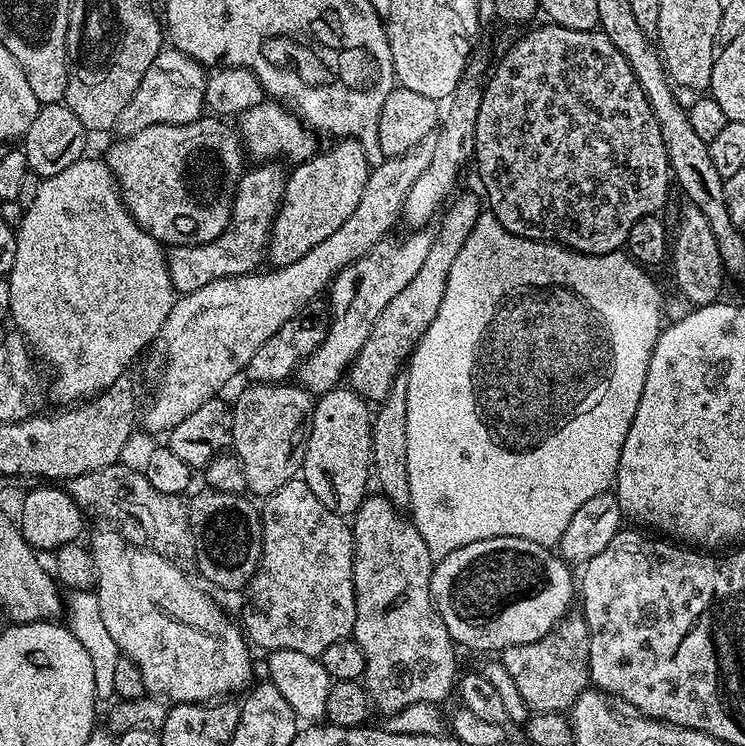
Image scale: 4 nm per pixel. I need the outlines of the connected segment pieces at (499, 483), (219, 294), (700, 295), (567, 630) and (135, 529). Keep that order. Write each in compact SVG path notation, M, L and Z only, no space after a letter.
M491 214L480 215L470 238L466 238L466 246L458 250L458 258L454 258L454 266L450 266L442 306L438 306L438 318L430 322L426 334L418 341L406 364L406 466L410 474L412 499L410 519L422 538L428 540L433 557L445 556L470 542L495 536L526 538L545 546L559 545L578 506L594 498L594 494L602 494L613 487L618 462L622 458L622 442L626 442L626 434L630 434L630 422L634 422L634 414L642 398L642 386L646 382L648 360L662 331L660 288L655 279L648 284L653 278L651 275L646 280L646 276L636 276L636 316L616 316L616 328L608 328L608 332L600 328L600 332L596 332L596 352L608 352L608 364L584 364L584 332L588 332L588 328L580 328L580 324L576 324L576 332L572 332L572 296L576 296L576 292L572 292L572 284L580 280L580 272L588 272L588 264L584 264L584 260L576 260L576 252L571 248L510 234L510 230L503 228L498 218Z
M435 135L427 136L418 146L406 150L406 154L387 157L381 165L371 169L354 214L350 214L326 242L318 242L310 254L302 254L298 262L290 262L284 268L273 267L272 272L257 270L246 276L222 278L210 282L210 286L202 286L202 290L183 293L172 305L154 341L154 348L164 352L164 365L160 368L152 405L145 412L143 409L143 427L145 424L152 432L167 434L182 418L190 418L202 402L217 399L223 393L220 391L247 369L250 358L254 358L266 338L274 338L294 314L331 285L332 277L385 239L396 220L398 224L401 219L410 186L414 186L418 174L430 166L435 145Z
M685 203L683 207L680 212L680 225L674 228L674 239L670 244L672 276L676 279L681 294L689 300L689 305L717 303L721 299L720 291L724 288L726 273L722 266L722 258L718 254L714 230L710 230L710 222L706 222L706 214L702 214L698 206Z
M569 611L538 642L505 648L502 662L518 686L518 694L533 713L561 712L571 709L581 694L589 687L588 663L590 662L590 634L579 611Z
M117 462L102 470L94 470L90 474L76 476L73 480L67 481L66 490L72 495L81 512L89 517L105 516L108 519L105 521L120 535L125 536L129 544L158 554L171 564L178 564L185 570L191 569L196 562L196 543L190 530L189 501L184 496L162 494L162 490L154 490L154 486L150 486L150 482L144 477L144 473L139 467L131 468L130 465L124 463Z

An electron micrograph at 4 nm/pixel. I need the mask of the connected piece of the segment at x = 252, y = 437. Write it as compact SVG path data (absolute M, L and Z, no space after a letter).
M296 382L249 383L247 387L232 404L232 448L242 462L242 470L246 470L247 491L253 497L267 498L286 482L297 479L304 467L314 396Z

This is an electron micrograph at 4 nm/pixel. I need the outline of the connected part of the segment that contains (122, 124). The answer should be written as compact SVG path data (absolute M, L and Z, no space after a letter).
M165 47L158 54L158 58L150 62L150 70L146 70L138 90L134 90L134 98L126 102L126 110L122 110L115 131L120 132L121 137L133 136L146 130L146 126L185 124L199 120L206 112L204 95L208 79L205 65L182 54L177 48Z

